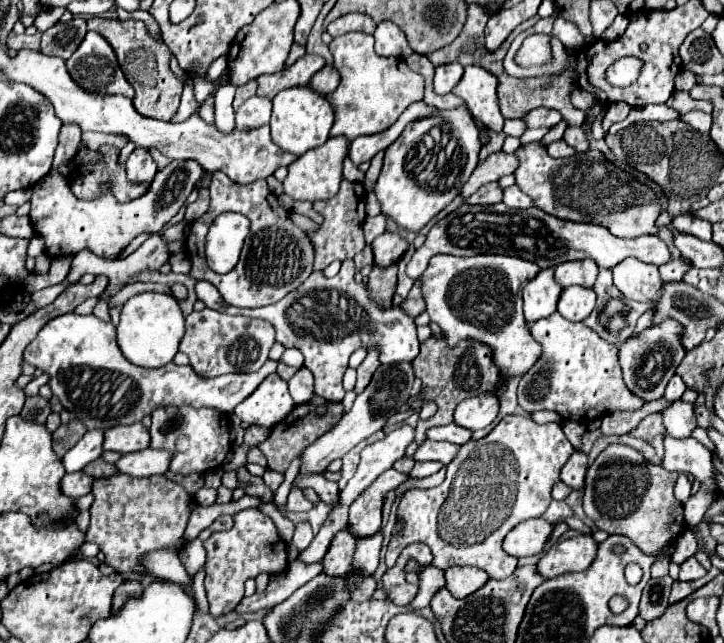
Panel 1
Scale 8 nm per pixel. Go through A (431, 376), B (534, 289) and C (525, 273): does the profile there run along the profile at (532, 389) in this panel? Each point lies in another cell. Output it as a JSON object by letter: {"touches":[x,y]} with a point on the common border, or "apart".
{"A":"apart","B":{"touches":[543,318]},"C":{"touches":[539,344]}}

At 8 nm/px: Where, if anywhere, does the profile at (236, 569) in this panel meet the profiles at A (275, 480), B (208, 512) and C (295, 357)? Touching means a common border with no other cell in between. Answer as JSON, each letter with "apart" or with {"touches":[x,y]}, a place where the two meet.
{"A":"apart","B":{"touches":[245,508]},"C":"apart"}

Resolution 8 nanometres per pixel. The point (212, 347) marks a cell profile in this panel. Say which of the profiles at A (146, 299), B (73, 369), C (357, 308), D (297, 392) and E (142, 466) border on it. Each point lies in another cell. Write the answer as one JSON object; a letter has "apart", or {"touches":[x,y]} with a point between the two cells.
{"A":{"touches":[183,335]},"B":{"touches":[227,373]},"C":{"touches":[246,316]},"D":"apart","E":"apart"}

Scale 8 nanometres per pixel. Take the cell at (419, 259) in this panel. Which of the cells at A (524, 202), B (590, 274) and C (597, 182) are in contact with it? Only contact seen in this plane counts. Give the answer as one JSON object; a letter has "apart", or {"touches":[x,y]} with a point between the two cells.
{"A":{"touches":[516,208]},"B":{"touches":[579,259]},"C":{"touches":[592,223]}}

